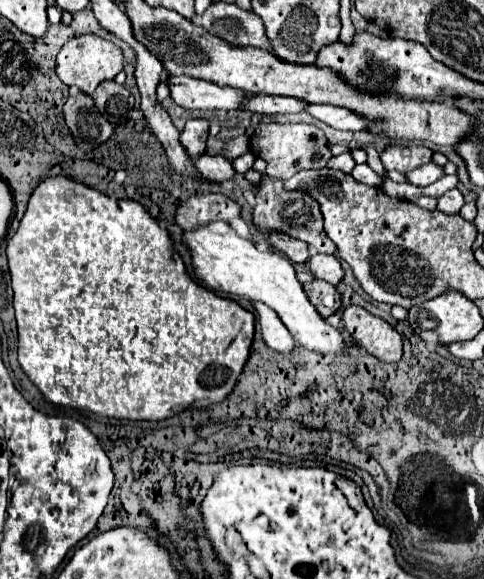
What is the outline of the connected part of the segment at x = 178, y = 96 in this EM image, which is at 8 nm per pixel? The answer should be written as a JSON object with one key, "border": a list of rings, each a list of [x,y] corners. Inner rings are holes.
{"border":[[[171,76],[167,78],[169,96],[173,102],[185,110],[235,110],[243,98],[243,90],[231,86],[217,86],[207,80],[197,80],[189,76]]]}

